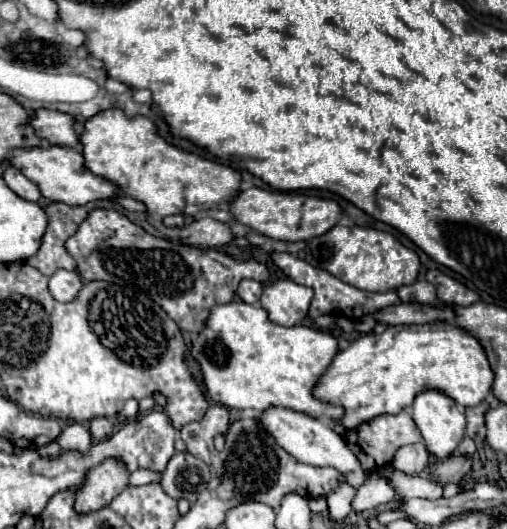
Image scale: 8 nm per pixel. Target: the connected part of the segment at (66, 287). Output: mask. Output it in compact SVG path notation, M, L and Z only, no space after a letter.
M58 269L52 277L50 277L50 293L54 295L54 299L58 301L70 301L78 295L78 291L82 289L82 279L76 271L66 271L66 269Z

